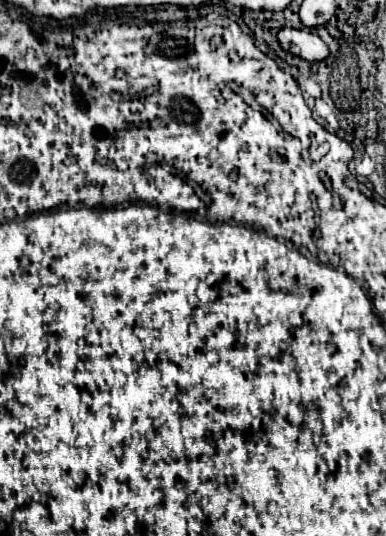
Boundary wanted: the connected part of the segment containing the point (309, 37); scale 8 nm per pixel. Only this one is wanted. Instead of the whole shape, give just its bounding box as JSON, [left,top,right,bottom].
[278,27,328,63]

